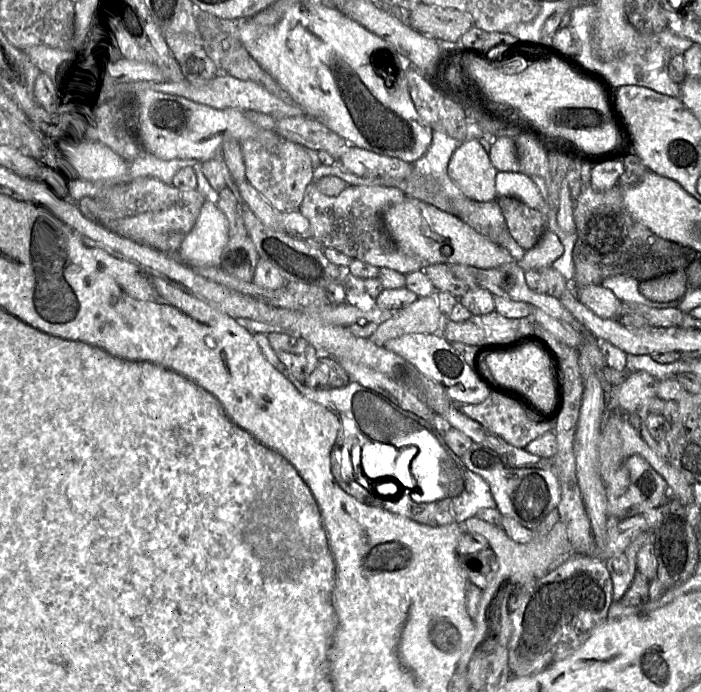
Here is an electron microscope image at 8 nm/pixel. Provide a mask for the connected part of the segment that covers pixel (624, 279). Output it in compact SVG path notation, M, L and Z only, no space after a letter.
M628 275L608 277L600 285L611 290L622 302L632 302L652 308L673 308L679 304L679 301L660 303L647 299L639 291L639 281Z

